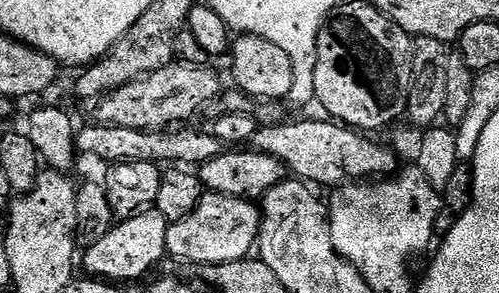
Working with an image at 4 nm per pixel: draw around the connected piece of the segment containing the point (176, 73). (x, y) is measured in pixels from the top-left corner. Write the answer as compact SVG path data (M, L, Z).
M172 61L168 67L109 92L98 100L94 118L109 125L125 125L125 129L162 131L186 124L202 107L216 102L221 94L219 75L211 65Z

